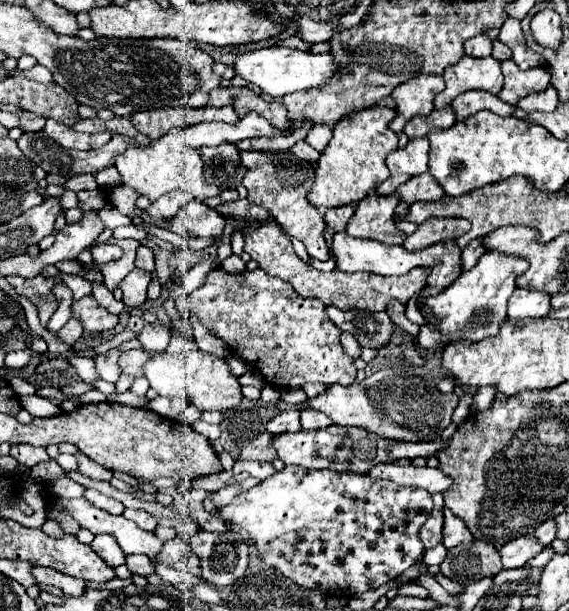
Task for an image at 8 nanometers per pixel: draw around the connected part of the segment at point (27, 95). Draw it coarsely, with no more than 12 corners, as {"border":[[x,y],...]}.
{"border":[[22,79],[22,109],[72,127],[76,99]]}

